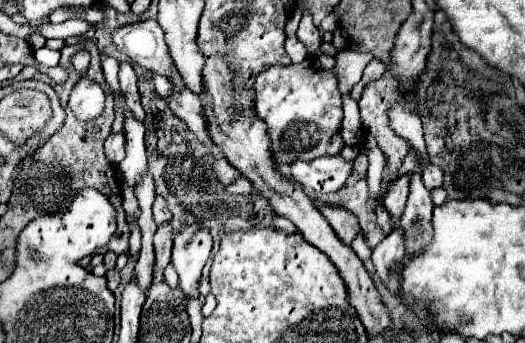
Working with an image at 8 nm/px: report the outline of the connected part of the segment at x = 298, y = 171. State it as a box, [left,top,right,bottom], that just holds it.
[292,156,352,194]

